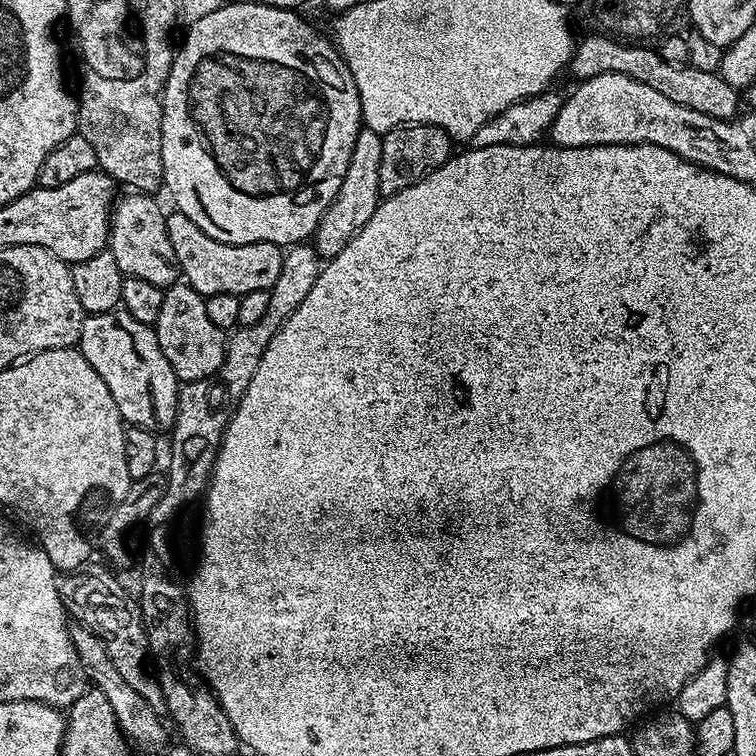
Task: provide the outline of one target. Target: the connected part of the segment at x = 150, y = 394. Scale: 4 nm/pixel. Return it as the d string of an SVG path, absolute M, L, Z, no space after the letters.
M123 310L115 312L93 312L85 315L80 331L78 351L98 370L98 378L106 382L114 403L118 405L120 418L125 425L140 427L155 434L167 433L176 420L176 394L178 381L170 362L166 362L166 354L162 354L162 346L158 346L155 327L138 322L138 318L130 318Z

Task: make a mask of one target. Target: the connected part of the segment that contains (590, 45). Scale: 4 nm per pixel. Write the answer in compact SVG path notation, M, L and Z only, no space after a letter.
M588 34L584 41L575 45L570 61L570 72L576 75L577 81L589 80L598 74L626 74L674 102L682 102L682 106L690 106L690 110L702 110L702 114L710 114L719 120L731 119L737 115L742 96L737 88L730 86L720 76L719 71L707 72L698 70L691 64L671 64L661 56L655 47L639 48L636 42L621 42L607 34Z

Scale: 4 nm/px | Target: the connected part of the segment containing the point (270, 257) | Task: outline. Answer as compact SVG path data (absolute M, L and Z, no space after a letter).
M175 210L167 213L166 234L170 234L170 246L174 246L174 258L180 267L181 277L200 296L210 294L234 294L241 297L254 290L271 290L282 274L285 249L274 242L250 242L227 244L210 238L186 214Z

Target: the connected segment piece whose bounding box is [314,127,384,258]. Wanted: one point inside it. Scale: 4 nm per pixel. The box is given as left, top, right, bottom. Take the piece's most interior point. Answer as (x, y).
(359, 195)

